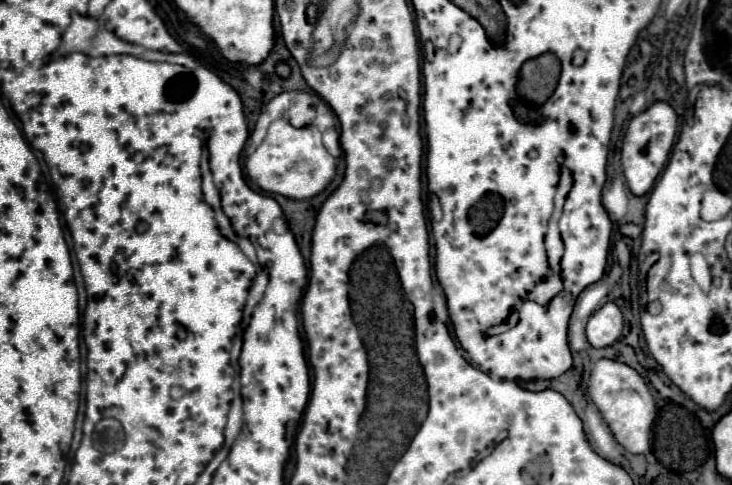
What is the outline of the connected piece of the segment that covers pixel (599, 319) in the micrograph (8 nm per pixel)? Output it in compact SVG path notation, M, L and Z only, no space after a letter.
M606 303L588 321L586 337L592 347L608 347L622 335L622 311L616 303Z

